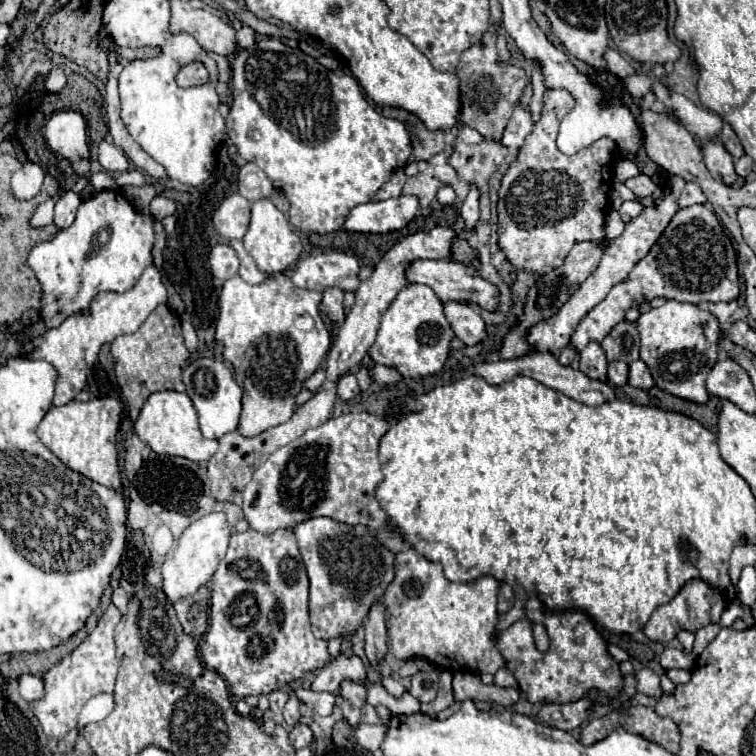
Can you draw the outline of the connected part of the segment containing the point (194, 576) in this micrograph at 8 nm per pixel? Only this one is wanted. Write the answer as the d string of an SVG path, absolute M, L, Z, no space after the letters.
M211 512L199 520L195 520L179 538L177 550L171 558L163 564L163 590L171 602L177 602L177 598L191 596L199 590L199 586L207 584L217 570L217 564L225 558L227 546L229 546L231 526L227 522L225 512Z

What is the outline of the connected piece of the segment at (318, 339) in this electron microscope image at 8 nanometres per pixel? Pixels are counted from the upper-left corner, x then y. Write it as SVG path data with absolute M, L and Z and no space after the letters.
M273 274L273 276L267 276L265 282L261 284L247 284L241 276L233 276L229 278L225 284L223 284L223 292L219 296L219 320L217 320L217 342L223 344L223 356L225 360L229 360L235 368L235 380L237 384L243 388L243 412L241 412L241 420L239 420L239 430L241 434L245 436L253 436L253 434L261 434L263 430L271 428L271 426L277 426L277 424L283 424L287 422L291 416L293 416L293 410L295 410L295 396L297 392L303 388L303 382L305 378L309 378L321 364L323 364L323 358L331 346L331 336L323 324L323 318L321 318L321 298L323 298L323 292L315 292L315 290L301 290L297 286L293 286L293 282L289 282L289 278L285 274Z

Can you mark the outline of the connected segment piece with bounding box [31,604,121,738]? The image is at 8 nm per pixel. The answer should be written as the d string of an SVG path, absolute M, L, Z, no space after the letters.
M109 604L105 614L99 618L97 628L59 664L55 664L45 676L45 696L31 704L33 714L39 718L43 732L47 738L63 738L69 730L77 726L77 714L85 706L85 702L97 694L113 692L117 678L117 656L113 646L113 628L121 620L121 612L117 606Z

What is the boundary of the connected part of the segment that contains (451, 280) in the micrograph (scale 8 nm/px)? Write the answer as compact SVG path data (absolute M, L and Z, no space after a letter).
M413 260L405 272L407 282L421 282L427 284L441 302L459 300L459 302L473 302L485 310L497 310L497 288L491 282L475 276L469 266L451 260Z

